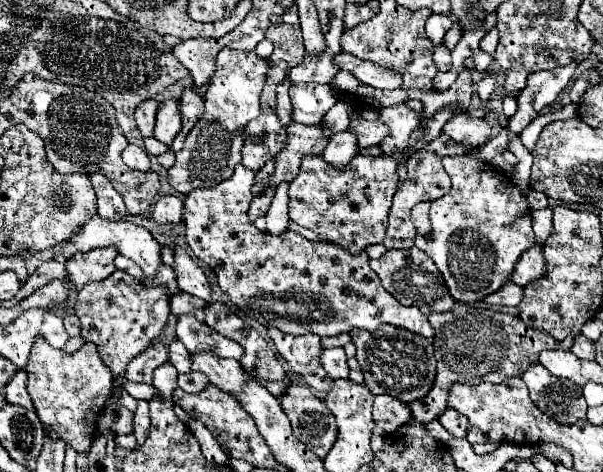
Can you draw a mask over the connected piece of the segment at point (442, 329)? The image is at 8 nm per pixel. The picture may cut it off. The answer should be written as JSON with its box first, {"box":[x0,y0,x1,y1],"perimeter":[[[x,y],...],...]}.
{"box":[408,303,574,423],"perimeter":[[[454,303],[454,307],[446,313],[430,313],[428,319],[436,331],[434,355],[438,361],[438,375],[428,397],[408,405],[412,409],[412,419],[418,423],[428,423],[444,413],[444,409],[448,407],[448,393],[454,383],[502,383],[506,377],[522,375],[532,363],[538,363],[538,353],[542,349],[560,347],[564,351],[570,351],[574,343],[574,337],[554,341],[550,333],[528,327],[520,317],[496,313],[486,307],[470,307],[466,303]]]}

